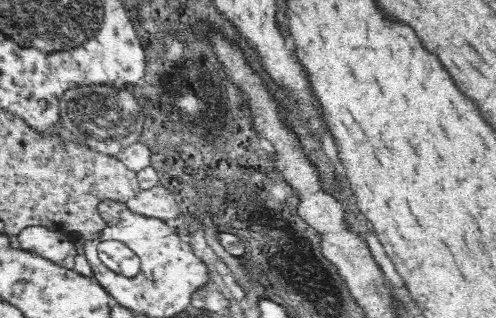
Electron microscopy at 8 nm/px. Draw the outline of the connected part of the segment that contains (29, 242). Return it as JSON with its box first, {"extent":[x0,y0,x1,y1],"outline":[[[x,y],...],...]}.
{"extent":[17,226,73,266],"outline":[[[43,226],[23,228],[17,237],[20,248],[32,251],[60,266],[70,256],[73,248],[73,244],[60,230],[53,231]]]}

